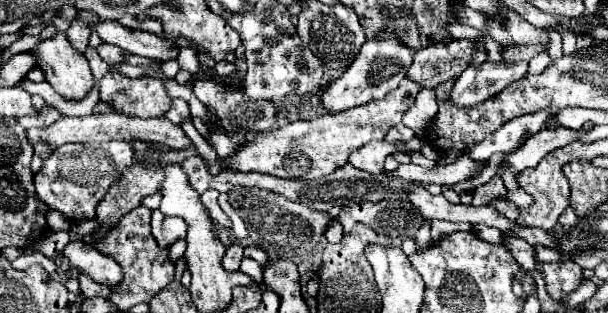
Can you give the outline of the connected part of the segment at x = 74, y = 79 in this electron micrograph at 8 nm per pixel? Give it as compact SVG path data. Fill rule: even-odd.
M59 33L53 39L41 41L35 49L37 65L45 71L47 83L65 99L83 99L93 87L89 63L69 43L67 35Z

